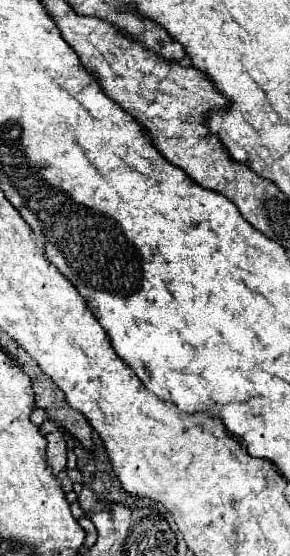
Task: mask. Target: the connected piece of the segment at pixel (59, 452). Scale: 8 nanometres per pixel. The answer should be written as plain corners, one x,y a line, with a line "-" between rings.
52,440
52,442
48,444
48,464
50,464
52,472
58,474
60,470
66,468
66,454
68,454
68,450
66,450
66,440
58,440
58,442

